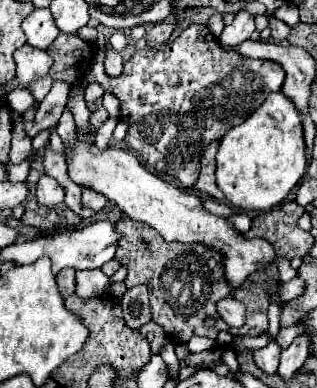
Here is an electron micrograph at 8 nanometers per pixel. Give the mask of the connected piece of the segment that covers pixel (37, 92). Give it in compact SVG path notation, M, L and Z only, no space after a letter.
M44 77L44 79L34 81L34 83L30 85L30 93L34 95L36 101L42 101L42 99L46 97L46 93L50 91L50 85L52 85L52 77Z

